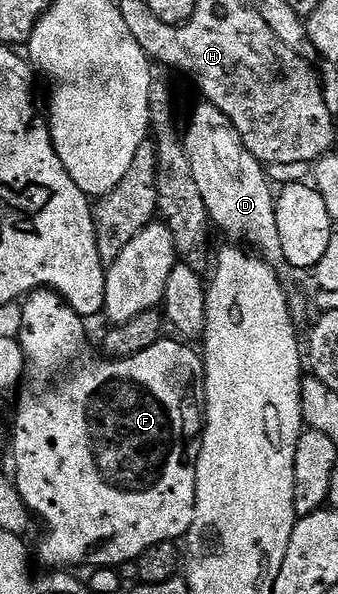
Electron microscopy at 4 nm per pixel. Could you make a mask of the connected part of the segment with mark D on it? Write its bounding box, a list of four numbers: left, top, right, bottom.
[183,103,282,263]

